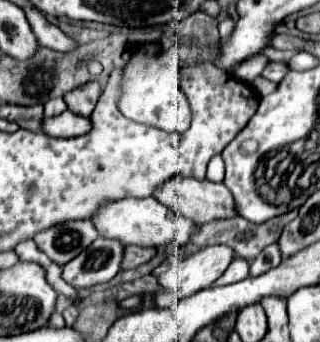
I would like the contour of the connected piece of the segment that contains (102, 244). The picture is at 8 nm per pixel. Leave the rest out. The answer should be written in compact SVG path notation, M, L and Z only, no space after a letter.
M97 237L83 253L63 267L63 279L71 287L93 287L111 281L121 271L125 245Z

